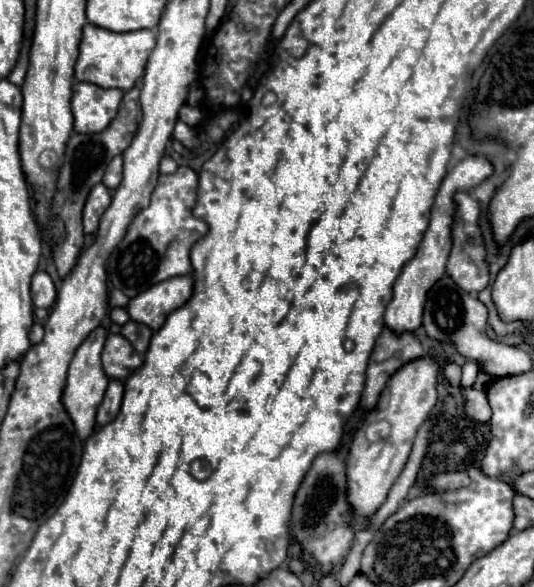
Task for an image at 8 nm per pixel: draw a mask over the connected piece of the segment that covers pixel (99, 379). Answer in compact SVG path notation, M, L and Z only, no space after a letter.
M96 328L82 342L78 352L74 354L74 360L70 362L68 382L66 382L66 388L62 392L62 404L64 404L70 420L74 422L74 428L76 428L80 440L86 440L92 434L92 430L96 426L96 408L102 402L102 396L106 392L106 386L108 386L108 378L106 378L106 374L102 370L102 364L100 364L100 354L102 354L104 342L106 342L104 328Z

